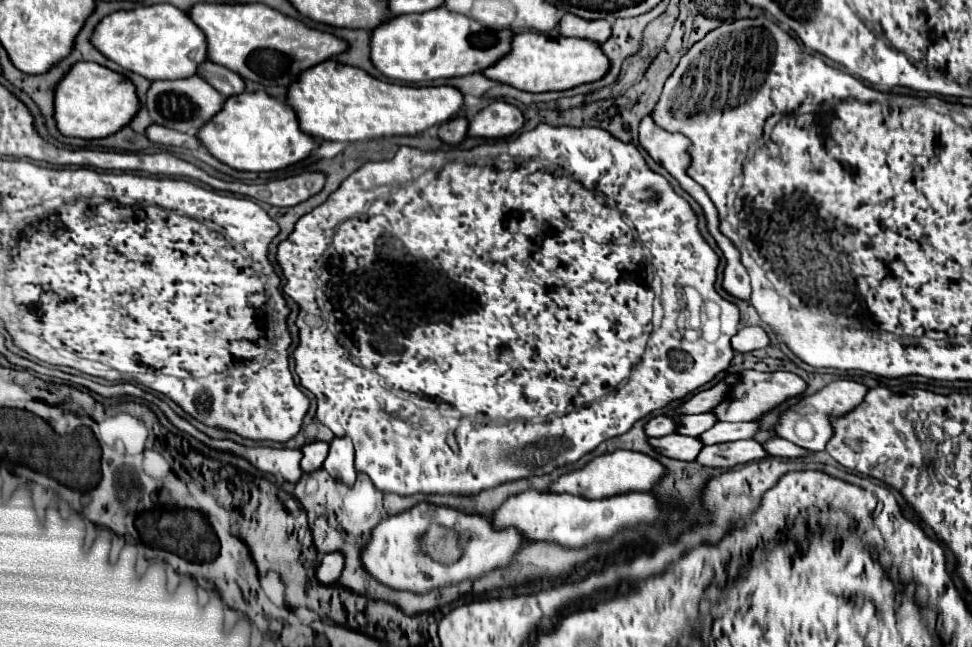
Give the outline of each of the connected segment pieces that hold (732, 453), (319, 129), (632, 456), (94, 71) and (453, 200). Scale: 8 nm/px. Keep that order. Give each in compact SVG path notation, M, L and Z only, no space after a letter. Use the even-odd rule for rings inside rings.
M748 439L748 441L732 441L732 443L718 443L718 445L706 445L702 447L702 453L698 453L696 461L706 467L722 467L732 469L742 463L760 461L768 457L762 443Z
M328 59L314 65L314 69L306 69L298 75L298 81L294 81L286 91L286 103L296 113L300 129L306 135L322 141L352 143L388 135L418 135L436 123L452 119L462 107L462 93L454 87L408 87L386 83L370 77L366 71L358 67L338 63L336 59Z
M614 451L600 457L594 457L582 469L562 475L550 489L554 493L578 493L580 497L610 497L610 493L628 493L628 491L650 491L668 469L654 457L640 453L640 451Z
M74 63L54 89L54 121L58 131L66 137L108 137L128 125L136 111L138 97L132 81L98 63Z
M542 123L536 129L518 135L514 141L485 142L470 150L456 148L450 153L440 153L440 157L436 153L434 159L432 153L428 155L430 157L418 159L416 149L410 151L410 147L400 147L392 161L364 163L346 177L322 205L298 219L294 231L278 245L276 253L276 261L286 277L284 293L300 307L296 319L300 341L292 353L300 385L316 395L318 421L334 435L348 435L352 439L356 449L356 471L366 473L376 489L396 495L474 495L508 481L552 473L556 467L574 463L582 455L594 451L602 441L630 431L636 421L686 397L730 367L730 361L734 359L730 339L738 333L740 311L732 301L718 295L714 287L720 257L702 237L698 217L690 203L680 197L660 173L654 173L646 165L646 159L636 145L624 143L604 129L570 129ZM502 153L520 159L502 161ZM412 167L424 167L426 171L418 179L412 179ZM624 213L638 231L624 221ZM642 243L654 255L656 265L656 279L652 279L650 285L646 279L648 259ZM448 283L450 323L446 319ZM656 315L663 315L658 323ZM308 317L318 317L322 321L320 327L310 327L306 321Z

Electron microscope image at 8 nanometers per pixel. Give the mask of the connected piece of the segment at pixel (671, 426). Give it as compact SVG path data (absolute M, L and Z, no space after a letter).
M670 415L652 417L652 419L646 423L646 433L648 433L650 437L670 435L670 433L674 433L674 429L676 429L676 419L670 417Z

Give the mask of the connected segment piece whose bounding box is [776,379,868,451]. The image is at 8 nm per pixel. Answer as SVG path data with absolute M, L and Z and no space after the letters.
M852 379L832 381L824 389L816 391L814 395L804 397L792 409L788 409L780 417L780 425L776 427L776 433L778 433L778 437L782 437L786 441L792 441L792 443L796 443L800 447L806 447L810 451L824 451L826 443L834 435L832 417L842 417L844 413L850 413L854 407L858 407L862 403L866 393L868 393L868 387L862 385L862 383L856 383Z

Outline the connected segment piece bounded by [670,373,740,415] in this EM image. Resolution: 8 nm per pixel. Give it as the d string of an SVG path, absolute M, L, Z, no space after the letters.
M728 375L726 379L722 379L720 383L716 383L714 387L706 389L706 391L698 391L694 397L690 397L686 403L682 403L678 409L670 411L670 415L676 415L676 413L684 413L684 415L690 415L690 413L704 413L704 411L712 411L716 405L722 403L722 399L726 397L728 389L732 385L736 385L740 381L738 375Z

